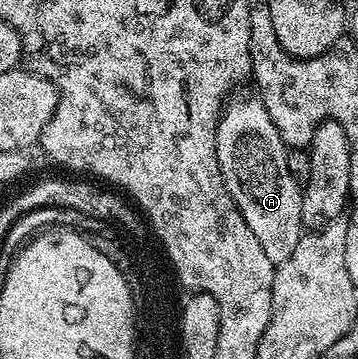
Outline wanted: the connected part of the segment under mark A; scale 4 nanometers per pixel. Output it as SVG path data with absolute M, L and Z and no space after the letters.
M256 95L242 101L230 100L217 118L217 158L225 186L233 196L237 210L247 219L255 239L263 246L267 259L276 267L291 259L291 251L299 243L302 186L287 171L287 147L267 115L267 107Z

